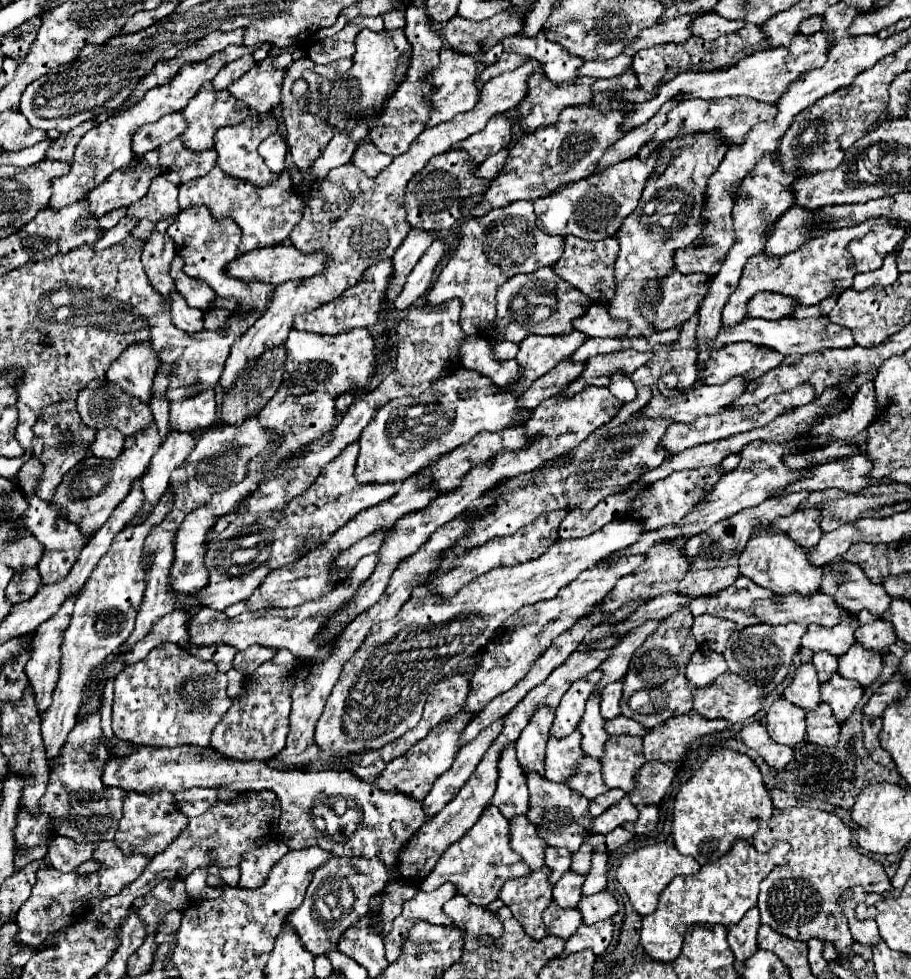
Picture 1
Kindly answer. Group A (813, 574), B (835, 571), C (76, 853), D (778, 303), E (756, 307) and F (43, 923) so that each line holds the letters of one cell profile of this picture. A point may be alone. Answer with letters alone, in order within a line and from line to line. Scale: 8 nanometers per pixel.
A
B
C
D E
F

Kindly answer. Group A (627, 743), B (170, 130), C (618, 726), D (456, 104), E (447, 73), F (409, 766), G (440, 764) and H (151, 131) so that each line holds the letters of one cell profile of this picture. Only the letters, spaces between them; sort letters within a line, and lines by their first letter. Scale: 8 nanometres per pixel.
A
B H
C
D E
F G

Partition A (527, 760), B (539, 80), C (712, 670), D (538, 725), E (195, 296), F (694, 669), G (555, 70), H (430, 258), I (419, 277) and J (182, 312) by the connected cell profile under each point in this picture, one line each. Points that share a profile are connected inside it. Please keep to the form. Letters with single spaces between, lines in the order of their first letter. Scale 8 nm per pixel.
A D
B
C F
E
G
H I
J

